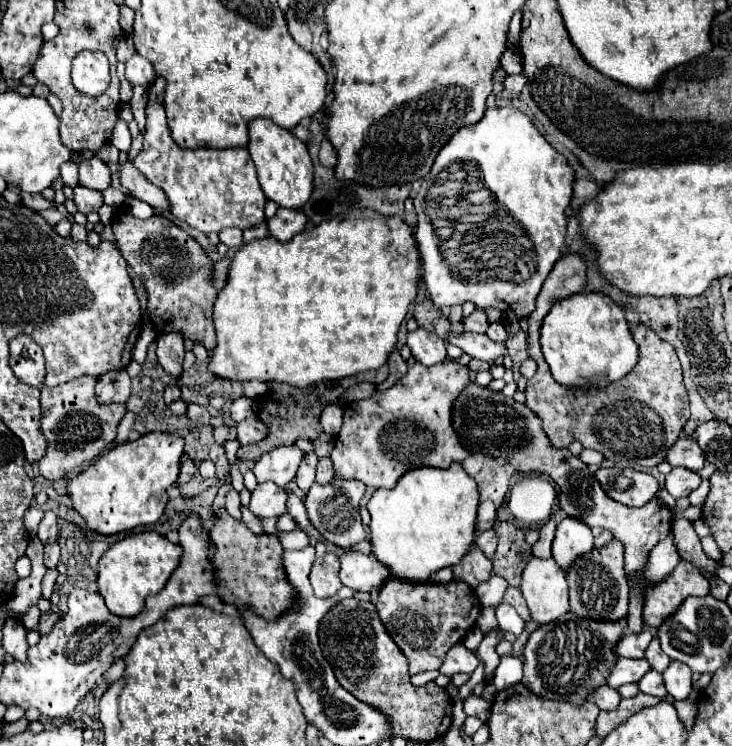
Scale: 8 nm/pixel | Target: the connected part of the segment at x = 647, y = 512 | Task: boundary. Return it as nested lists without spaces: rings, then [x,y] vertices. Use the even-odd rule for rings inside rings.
[[[476,382],[468,384],[454,404],[454,428],[464,448],[468,448],[472,454],[482,452],[494,458],[508,458],[520,472],[548,474],[560,488],[560,508],[566,516],[578,518],[590,528],[610,530],[612,536],[624,544],[624,570],[628,578],[646,568],[650,550],[660,540],[664,540],[672,528],[672,512],[658,498],[650,500],[642,508],[628,508],[608,498],[600,482],[596,482],[596,478],[590,474],[588,466],[580,458],[572,456],[566,448],[552,448],[548,436],[540,426],[540,418],[532,414],[532,410],[528,410],[524,404],[516,404],[512,398],[504,398],[502,392],[492,392],[484,386],[478,386]]]

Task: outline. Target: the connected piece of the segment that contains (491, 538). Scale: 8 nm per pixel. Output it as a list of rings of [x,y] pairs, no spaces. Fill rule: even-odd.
[[[484,530],[484,532],[480,532],[478,538],[476,538],[476,546],[478,546],[488,558],[492,558],[494,552],[496,552],[496,546],[498,546],[498,534],[496,534],[496,530]]]

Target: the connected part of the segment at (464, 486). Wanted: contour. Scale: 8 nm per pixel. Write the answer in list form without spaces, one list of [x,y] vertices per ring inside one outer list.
[[[452,464],[448,470],[440,468],[418,468],[406,472],[396,488],[376,490],[368,502],[370,520],[370,544],[372,554],[378,562],[390,568],[390,576],[404,582],[430,582],[430,576],[442,568],[460,562],[468,548],[474,546],[476,532],[476,510],[478,510],[478,490],[474,478],[470,478],[462,466]]]

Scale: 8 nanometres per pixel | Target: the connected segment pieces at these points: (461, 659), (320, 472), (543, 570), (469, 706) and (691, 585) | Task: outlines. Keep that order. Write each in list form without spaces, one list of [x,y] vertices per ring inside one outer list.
[[[460,642],[456,646],[452,646],[452,650],[446,654],[446,660],[440,668],[440,674],[452,676],[458,672],[464,674],[472,674],[478,668],[478,658]]]
[[[320,458],[318,462],[318,470],[316,470],[316,482],[318,484],[328,484],[334,478],[334,470],[332,470],[332,462],[330,458]]]
[[[532,558],[524,568],[520,590],[538,624],[548,624],[568,612],[568,582],[554,558]]]
[[[468,696],[466,702],[464,702],[464,712],[466,712],[468,716],[482,718],[482,722],[488,722],[488,718],[490,718],[490,708],[492,708],[492,704],[486,702],[484,698]]]
[[[680,560],[672,573],[658,584],[646,586],[642,594],[642,620],[650,628],[658,630],[664,618],[682,606],[684,596],[706,596],[710,582],[689,562]]]

